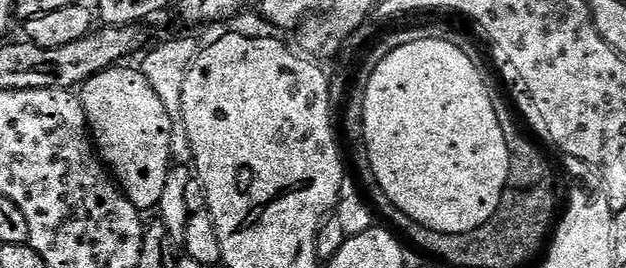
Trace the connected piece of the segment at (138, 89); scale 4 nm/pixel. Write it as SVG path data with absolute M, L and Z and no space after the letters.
M119 64L108 70L101 70L80 87L82 107L86 113L86 124L91 139L98 151L99 158L108 167L113 179L118 183L123 194L139 212L147 212L166 194L166 181L170 178L170 133L172 120L168 120L168 112L160 96L156 96L156 88L148 84L141 69L129 70L129 65Z

